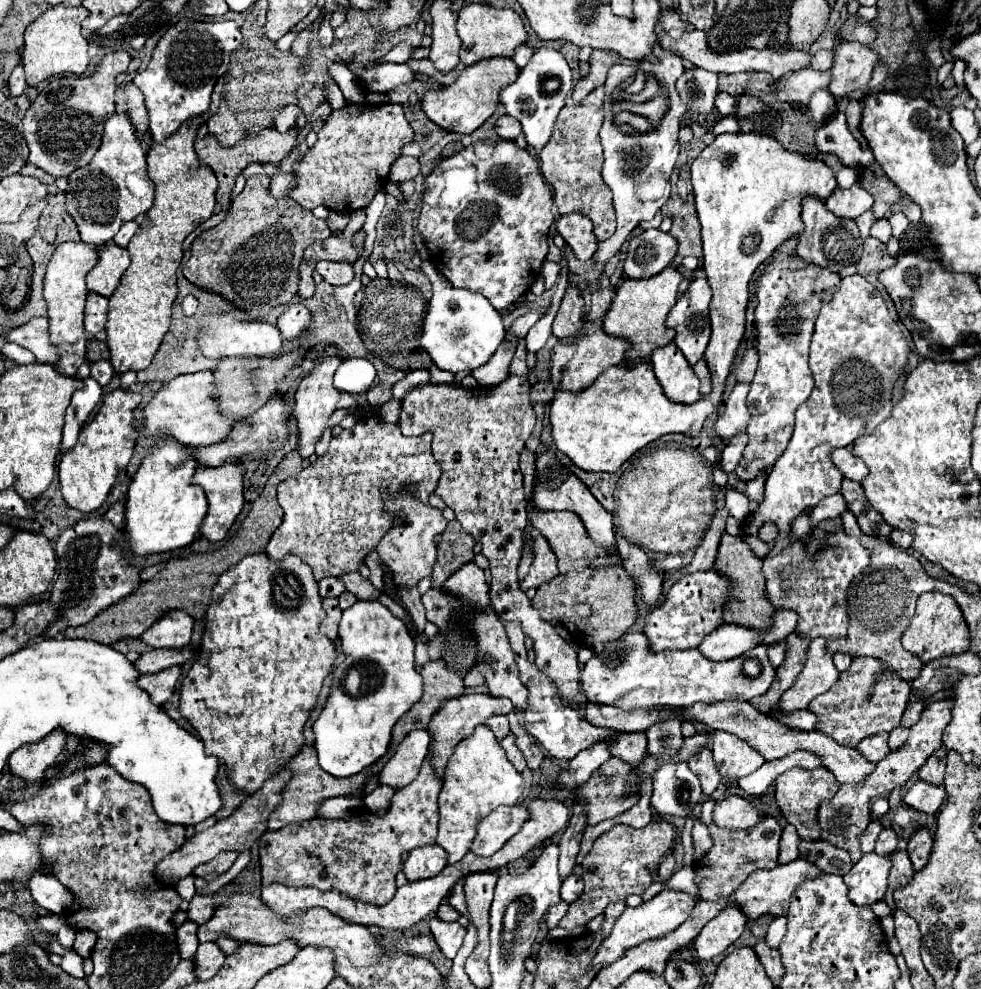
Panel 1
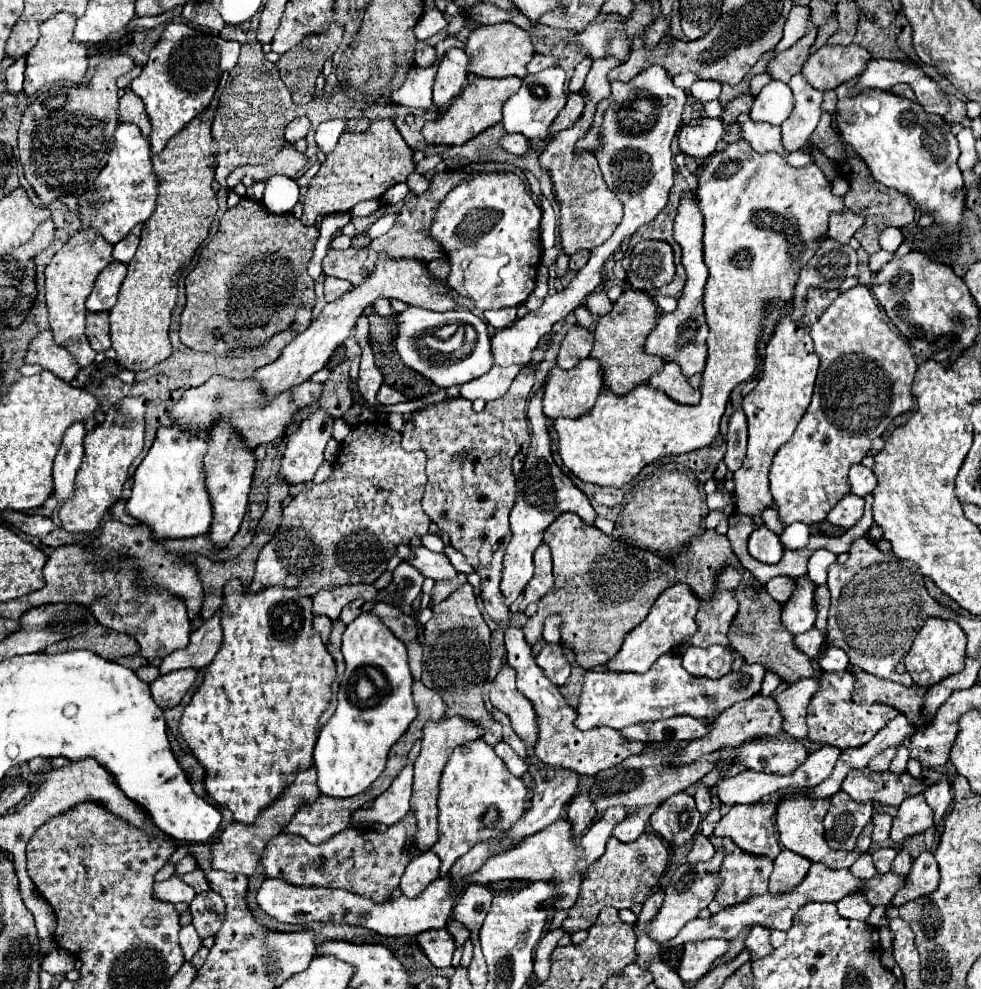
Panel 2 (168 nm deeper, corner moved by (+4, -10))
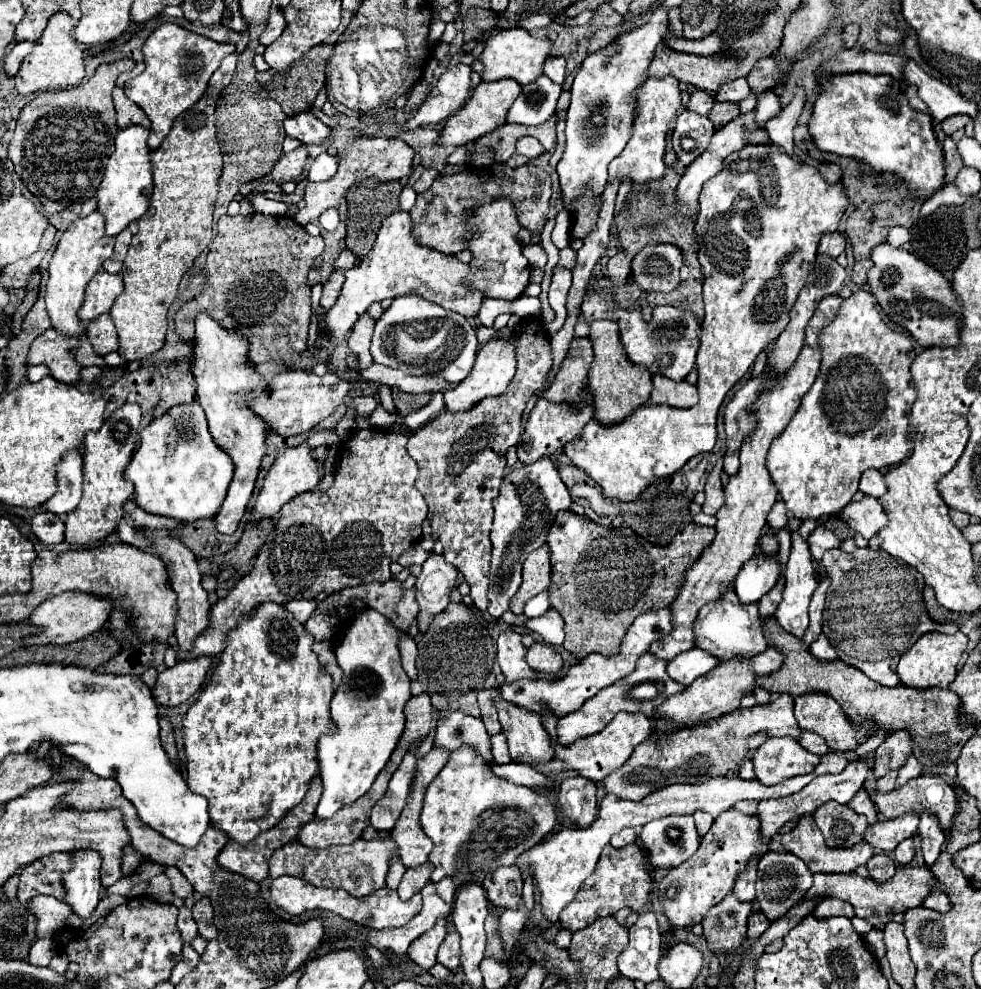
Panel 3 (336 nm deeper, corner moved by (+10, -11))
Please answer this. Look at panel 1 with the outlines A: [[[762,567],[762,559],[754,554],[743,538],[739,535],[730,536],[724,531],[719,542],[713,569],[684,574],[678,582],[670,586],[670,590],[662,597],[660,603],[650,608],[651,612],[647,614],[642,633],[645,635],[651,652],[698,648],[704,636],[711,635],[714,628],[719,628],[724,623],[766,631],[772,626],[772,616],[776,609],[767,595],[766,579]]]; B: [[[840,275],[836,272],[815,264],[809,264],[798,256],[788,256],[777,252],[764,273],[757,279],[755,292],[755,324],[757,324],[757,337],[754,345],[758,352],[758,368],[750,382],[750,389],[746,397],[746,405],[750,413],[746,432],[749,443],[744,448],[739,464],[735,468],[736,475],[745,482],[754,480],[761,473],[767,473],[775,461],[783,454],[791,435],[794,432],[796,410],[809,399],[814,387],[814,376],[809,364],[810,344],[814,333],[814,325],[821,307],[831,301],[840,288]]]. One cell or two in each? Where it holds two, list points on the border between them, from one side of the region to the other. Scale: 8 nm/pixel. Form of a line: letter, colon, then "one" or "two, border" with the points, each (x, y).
A: two, border (712, 570), (722, 574), (728, 580), (728, 594), (722, 612), (724, 622)
B: one

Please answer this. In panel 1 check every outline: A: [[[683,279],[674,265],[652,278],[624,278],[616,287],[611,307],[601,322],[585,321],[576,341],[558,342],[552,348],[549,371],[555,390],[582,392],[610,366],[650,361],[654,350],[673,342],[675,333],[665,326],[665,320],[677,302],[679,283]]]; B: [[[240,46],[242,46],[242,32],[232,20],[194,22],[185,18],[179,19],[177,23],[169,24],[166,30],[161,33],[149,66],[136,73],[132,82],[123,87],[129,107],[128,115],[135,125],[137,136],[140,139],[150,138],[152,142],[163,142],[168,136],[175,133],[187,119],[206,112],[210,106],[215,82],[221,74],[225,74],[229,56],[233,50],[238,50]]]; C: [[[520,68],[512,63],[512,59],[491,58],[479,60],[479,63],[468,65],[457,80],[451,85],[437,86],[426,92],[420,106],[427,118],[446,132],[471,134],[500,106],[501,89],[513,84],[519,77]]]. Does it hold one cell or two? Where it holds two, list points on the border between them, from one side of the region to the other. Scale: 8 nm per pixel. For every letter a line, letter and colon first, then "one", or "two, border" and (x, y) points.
A: two, border (601, 322), (602, 328), (609, 335), (621, 337), (629, 344), (623, 356), (625, 361)
B: two, border (132, 81), (143, 95), (149, 120), (148, 130), (150, 137)
C: one

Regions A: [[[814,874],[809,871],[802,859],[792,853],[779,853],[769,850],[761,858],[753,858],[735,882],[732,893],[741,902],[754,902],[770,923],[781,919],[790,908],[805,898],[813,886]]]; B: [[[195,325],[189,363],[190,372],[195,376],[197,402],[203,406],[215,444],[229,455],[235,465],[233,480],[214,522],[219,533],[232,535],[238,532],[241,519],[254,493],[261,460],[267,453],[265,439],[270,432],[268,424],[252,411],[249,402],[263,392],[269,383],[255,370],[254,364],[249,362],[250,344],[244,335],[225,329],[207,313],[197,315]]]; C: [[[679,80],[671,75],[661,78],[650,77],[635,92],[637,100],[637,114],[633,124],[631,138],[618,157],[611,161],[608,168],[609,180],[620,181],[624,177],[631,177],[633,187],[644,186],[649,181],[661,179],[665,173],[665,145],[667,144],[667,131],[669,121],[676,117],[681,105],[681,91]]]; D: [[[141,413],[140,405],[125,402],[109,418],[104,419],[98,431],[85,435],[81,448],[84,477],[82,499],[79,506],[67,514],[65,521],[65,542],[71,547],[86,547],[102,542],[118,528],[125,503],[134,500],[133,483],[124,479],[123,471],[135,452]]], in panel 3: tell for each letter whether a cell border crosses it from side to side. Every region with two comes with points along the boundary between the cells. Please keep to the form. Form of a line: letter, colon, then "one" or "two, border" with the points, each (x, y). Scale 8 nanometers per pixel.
A: two, border (760, 858), (755, 872), (755, 902)
B: one
C: one
D: one

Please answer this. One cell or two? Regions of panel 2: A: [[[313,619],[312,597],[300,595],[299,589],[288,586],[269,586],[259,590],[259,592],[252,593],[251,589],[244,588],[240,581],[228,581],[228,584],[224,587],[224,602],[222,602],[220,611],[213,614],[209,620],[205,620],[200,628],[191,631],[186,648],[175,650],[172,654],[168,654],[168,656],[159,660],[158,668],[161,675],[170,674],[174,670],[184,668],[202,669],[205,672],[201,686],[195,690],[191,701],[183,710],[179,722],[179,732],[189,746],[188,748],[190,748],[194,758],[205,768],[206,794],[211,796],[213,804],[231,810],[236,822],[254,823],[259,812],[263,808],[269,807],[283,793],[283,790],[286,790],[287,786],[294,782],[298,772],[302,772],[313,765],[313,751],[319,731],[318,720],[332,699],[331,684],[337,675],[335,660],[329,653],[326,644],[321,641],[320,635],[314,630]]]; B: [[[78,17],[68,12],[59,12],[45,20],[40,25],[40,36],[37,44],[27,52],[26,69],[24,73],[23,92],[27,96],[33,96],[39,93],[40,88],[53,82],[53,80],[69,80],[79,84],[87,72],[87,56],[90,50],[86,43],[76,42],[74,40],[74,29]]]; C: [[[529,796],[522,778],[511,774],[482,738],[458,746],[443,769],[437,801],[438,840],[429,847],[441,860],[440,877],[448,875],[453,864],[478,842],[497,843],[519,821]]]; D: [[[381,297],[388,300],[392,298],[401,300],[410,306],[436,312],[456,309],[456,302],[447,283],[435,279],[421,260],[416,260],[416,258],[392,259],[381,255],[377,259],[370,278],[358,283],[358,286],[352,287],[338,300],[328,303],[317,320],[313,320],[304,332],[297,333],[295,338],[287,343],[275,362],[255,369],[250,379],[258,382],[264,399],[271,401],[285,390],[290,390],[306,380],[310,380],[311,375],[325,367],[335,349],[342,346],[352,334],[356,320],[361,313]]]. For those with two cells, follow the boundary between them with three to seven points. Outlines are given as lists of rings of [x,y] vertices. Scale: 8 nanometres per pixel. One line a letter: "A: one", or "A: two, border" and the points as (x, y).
A: two, border (220, 611), (219, 623), (222, 632), (220, 645), (212, 659), (202, 669)
B: one
C: one
D: one

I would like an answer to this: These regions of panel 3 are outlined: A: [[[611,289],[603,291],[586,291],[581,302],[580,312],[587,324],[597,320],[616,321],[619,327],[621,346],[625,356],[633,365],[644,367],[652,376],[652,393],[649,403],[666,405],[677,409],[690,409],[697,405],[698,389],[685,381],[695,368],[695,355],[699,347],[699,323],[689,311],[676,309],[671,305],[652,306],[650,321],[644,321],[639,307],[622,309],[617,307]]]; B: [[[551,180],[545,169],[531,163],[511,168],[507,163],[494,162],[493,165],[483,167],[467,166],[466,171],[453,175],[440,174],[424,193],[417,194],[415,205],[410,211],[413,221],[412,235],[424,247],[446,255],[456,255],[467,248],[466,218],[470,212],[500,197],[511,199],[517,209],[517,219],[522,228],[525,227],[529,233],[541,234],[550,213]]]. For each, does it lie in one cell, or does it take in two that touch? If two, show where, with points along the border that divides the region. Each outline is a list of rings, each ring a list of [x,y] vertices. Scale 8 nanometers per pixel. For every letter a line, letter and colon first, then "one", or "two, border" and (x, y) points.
A: two, border (652, 376), (661, 374), (673, 380), (684, 380)
B: one

